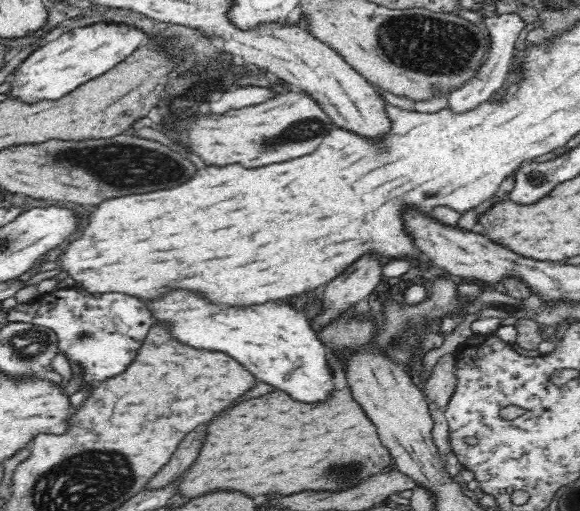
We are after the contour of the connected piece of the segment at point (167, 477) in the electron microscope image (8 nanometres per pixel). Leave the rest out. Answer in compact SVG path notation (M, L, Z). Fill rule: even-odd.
M203 426L195 428L195 432L189 432L189 434L185 436L185 440L179 444L177 452L171 456L169 464L165 464L165 466L161 468L161 472L157 472L157 474L147 482L145 488L165 488L165 486L171 484L177 476L181 476L181 474L193 464L193 460L197 458L197 452L199 452L199 448L201 448L201 440L205 440L205 430L203 430Z

